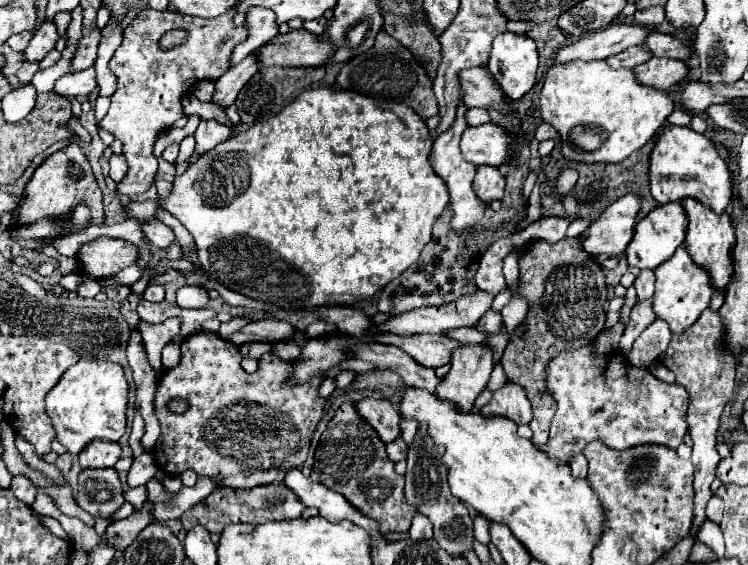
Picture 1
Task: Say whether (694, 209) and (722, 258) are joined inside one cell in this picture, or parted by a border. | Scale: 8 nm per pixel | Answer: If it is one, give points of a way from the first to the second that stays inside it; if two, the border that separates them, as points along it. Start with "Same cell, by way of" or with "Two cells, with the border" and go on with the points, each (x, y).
Same cell, by way of (719, 245)

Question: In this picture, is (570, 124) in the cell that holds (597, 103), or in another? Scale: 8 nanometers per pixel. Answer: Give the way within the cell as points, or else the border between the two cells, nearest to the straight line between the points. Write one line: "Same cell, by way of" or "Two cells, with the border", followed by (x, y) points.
Same cell, by way of (582, 109)

